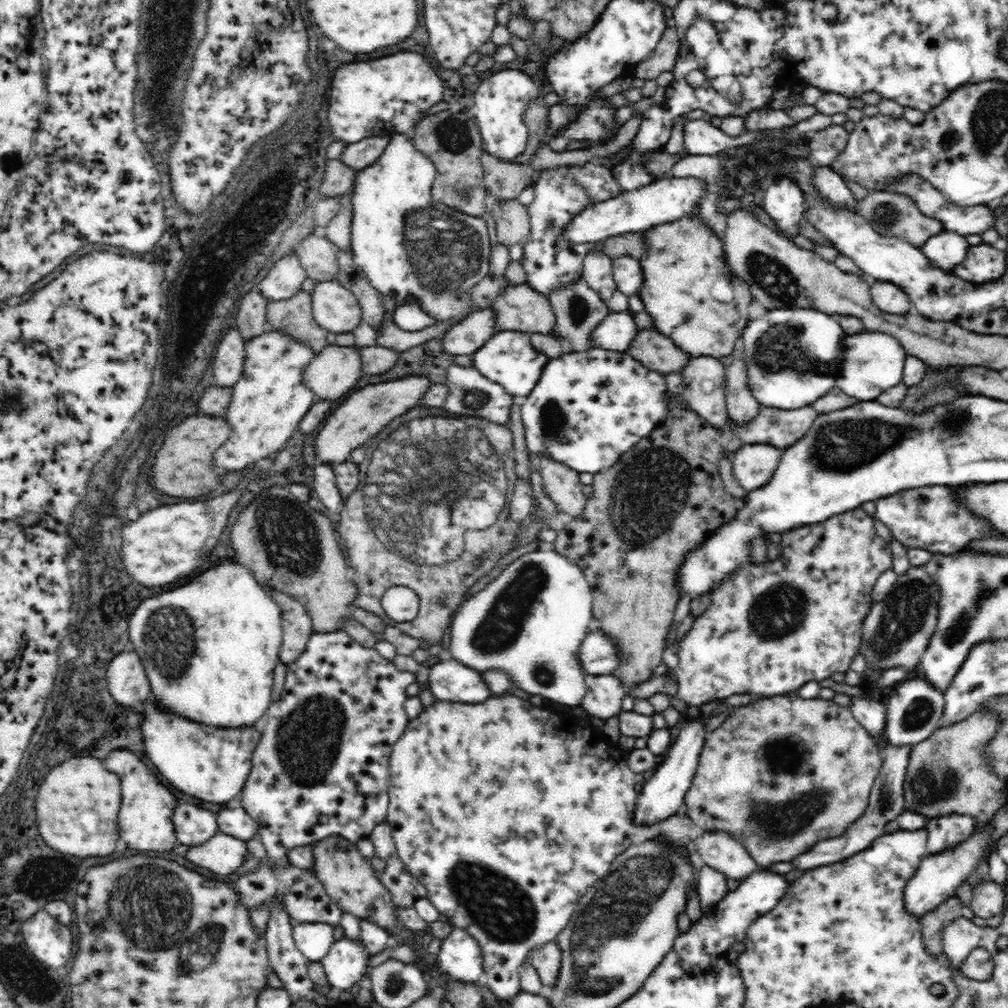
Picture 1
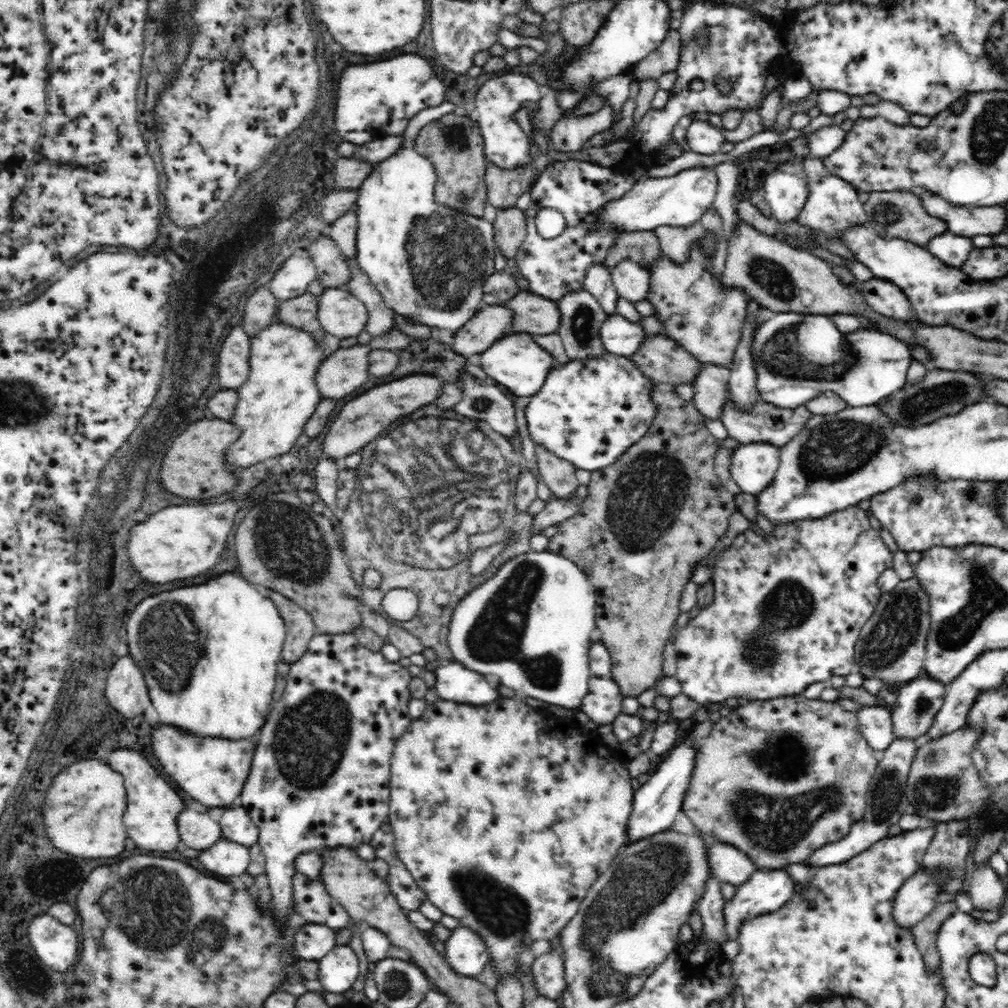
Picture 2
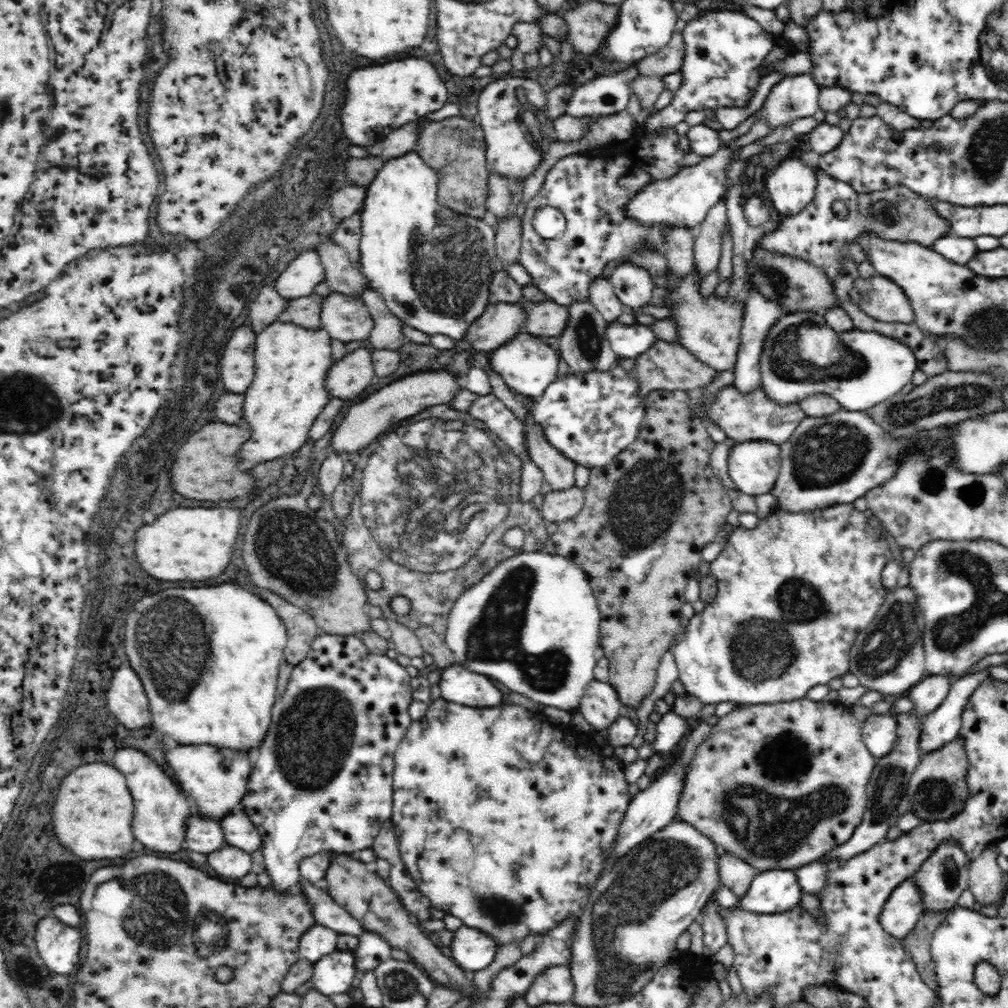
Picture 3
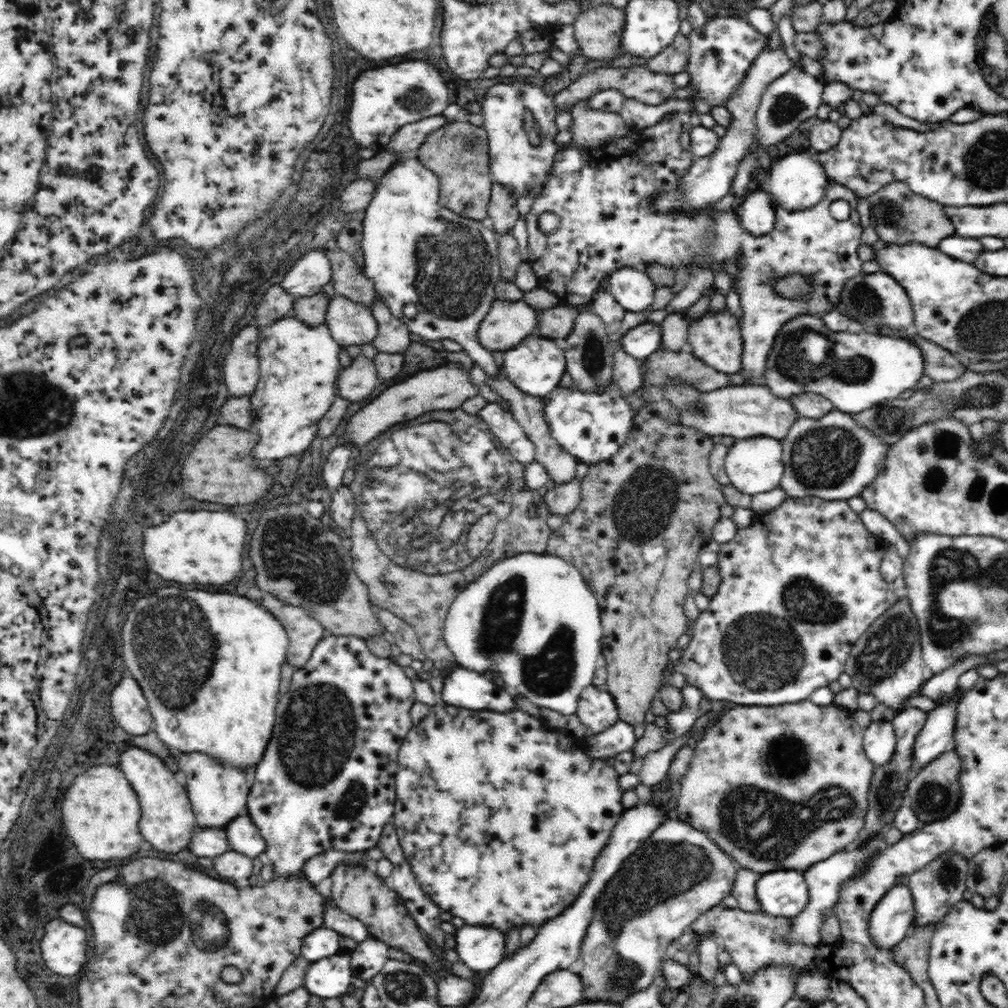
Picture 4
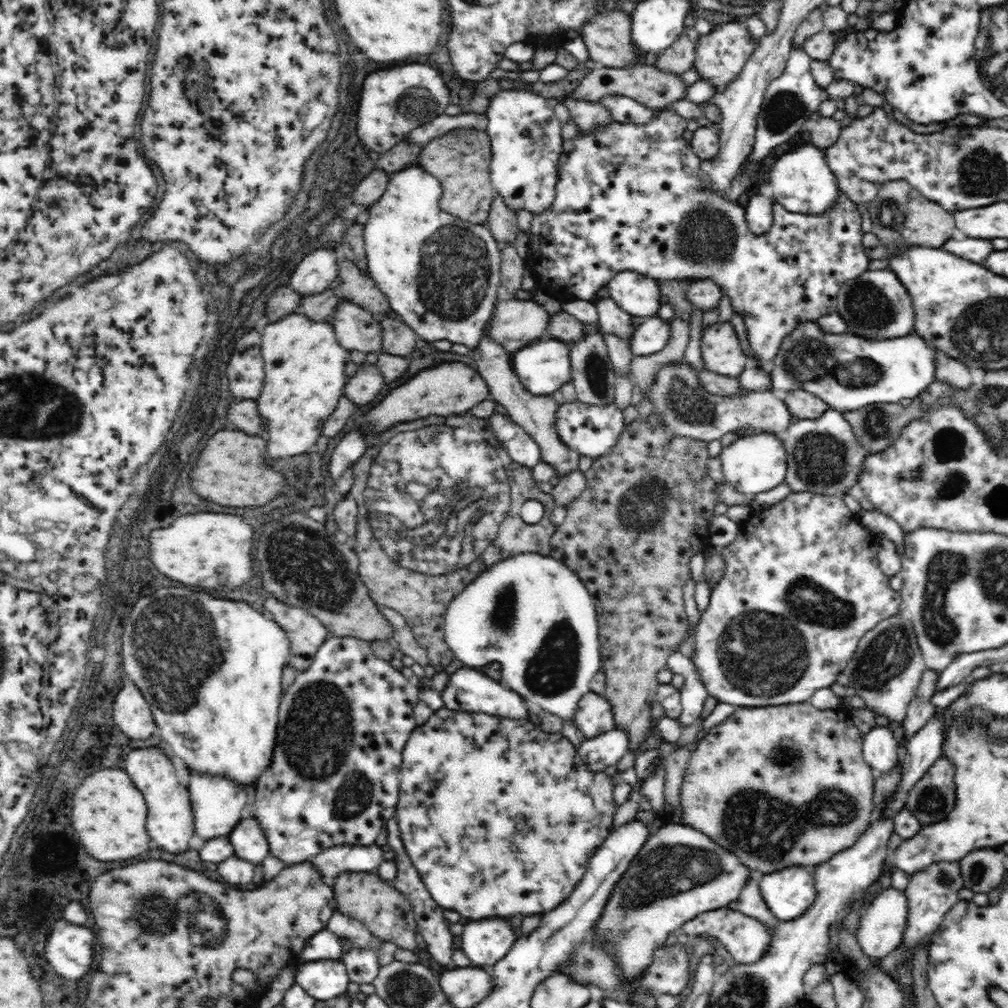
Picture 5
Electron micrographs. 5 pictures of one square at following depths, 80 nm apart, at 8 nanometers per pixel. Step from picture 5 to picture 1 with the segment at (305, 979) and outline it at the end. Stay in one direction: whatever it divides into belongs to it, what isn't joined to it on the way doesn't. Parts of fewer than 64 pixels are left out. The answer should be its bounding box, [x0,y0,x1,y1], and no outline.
[320,936,370,993]

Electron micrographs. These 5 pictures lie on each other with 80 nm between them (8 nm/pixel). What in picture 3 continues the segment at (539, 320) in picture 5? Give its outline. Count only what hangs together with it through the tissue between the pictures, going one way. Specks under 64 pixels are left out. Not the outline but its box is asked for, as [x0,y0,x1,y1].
[462,302,527,352]

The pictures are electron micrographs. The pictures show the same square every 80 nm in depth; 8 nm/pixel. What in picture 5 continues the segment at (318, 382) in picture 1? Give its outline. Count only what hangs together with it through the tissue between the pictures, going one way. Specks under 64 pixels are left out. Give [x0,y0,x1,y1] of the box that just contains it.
[343,363,384,406]

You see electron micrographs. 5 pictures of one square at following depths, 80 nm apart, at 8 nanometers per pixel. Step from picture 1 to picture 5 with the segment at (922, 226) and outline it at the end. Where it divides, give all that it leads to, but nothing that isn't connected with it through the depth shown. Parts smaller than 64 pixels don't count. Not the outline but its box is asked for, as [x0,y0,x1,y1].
[869,181,956,248]

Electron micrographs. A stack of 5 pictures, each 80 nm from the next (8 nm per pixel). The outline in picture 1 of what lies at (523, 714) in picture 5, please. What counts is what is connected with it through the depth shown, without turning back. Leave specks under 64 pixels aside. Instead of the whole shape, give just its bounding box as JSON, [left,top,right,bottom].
[429,659,488,704]

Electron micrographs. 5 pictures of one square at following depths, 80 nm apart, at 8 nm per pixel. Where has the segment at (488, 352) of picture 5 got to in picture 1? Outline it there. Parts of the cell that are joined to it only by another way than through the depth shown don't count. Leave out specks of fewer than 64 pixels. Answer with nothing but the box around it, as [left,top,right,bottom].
[538,456,586,518]

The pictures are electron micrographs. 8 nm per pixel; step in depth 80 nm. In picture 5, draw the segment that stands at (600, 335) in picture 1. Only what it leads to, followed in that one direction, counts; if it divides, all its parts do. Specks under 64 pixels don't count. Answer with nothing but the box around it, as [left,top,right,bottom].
[630,316,671,358]

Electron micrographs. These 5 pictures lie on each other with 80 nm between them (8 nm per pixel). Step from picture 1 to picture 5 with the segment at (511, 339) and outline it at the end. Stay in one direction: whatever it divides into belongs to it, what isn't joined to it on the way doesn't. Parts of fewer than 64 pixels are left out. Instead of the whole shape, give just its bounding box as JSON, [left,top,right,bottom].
[512,336,573,395]

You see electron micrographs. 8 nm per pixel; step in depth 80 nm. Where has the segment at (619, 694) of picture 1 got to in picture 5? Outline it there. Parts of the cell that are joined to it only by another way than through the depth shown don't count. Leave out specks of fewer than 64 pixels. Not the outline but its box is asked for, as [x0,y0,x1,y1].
[571,691,616,741]

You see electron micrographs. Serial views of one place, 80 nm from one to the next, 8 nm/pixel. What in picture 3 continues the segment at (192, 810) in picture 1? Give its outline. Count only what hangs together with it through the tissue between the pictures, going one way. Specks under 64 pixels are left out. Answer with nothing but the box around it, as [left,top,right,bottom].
[185,815,226,856]

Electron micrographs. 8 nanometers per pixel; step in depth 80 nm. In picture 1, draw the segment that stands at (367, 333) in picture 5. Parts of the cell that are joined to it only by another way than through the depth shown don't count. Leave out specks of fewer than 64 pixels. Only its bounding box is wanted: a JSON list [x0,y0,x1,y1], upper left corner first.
[311,280,362,332]

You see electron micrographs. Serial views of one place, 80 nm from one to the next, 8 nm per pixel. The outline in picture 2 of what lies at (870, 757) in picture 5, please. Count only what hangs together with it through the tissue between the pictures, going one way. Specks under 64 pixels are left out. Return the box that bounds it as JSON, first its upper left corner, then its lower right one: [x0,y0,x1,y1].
[856,705,896,752]

